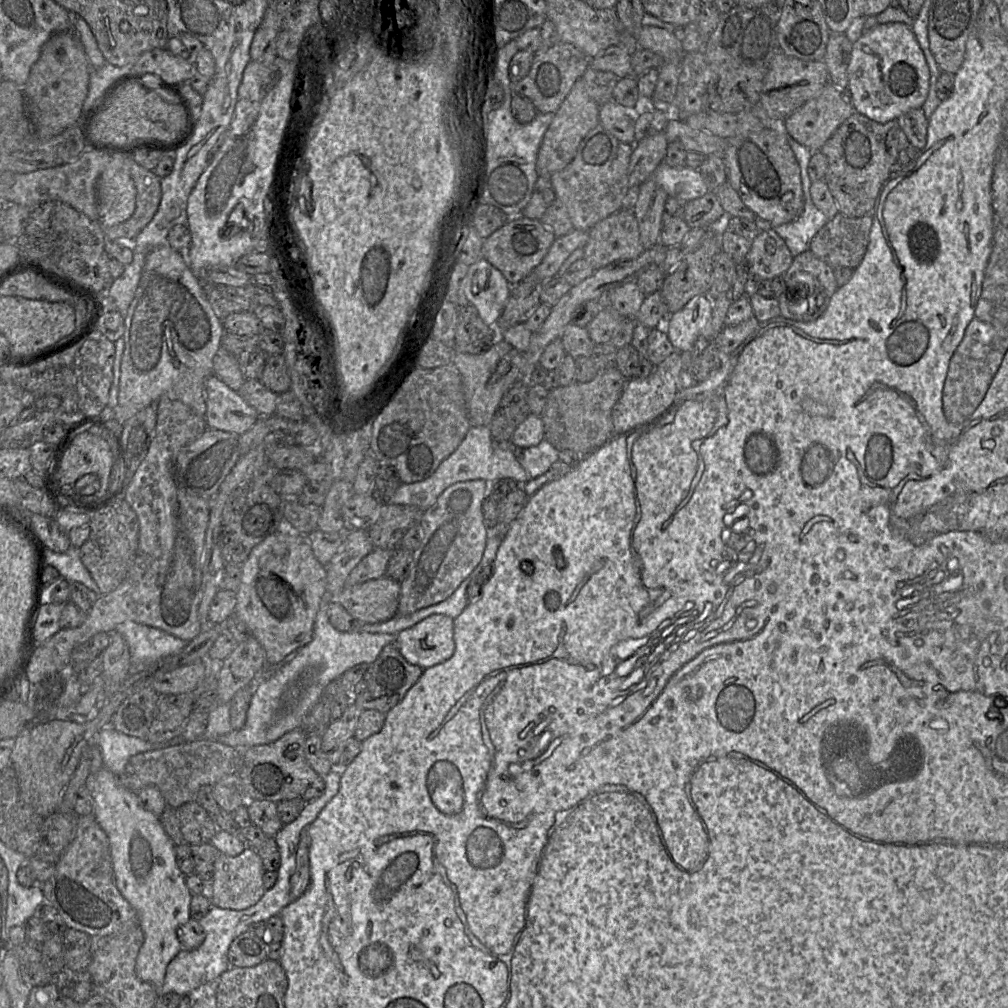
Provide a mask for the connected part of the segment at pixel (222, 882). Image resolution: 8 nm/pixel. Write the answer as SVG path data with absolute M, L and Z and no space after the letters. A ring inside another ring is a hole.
M246 849L235 857L220 853L214 862L214 874L206 895L213 906L222 909L244 910L255 905L265 892L263 876L265 869L256 850Z

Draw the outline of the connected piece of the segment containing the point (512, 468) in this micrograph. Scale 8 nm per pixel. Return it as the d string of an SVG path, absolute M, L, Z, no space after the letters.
M471 426L456 450L440 463L430 477L415 483L401 483L389 504L411 506L426 511L448 487L470 480L493 483L500 479L513 479L524 485L530 479L546 473L558 461L558 454L559 451L543 439L537 446L526 448L521 459L516 459L511 450L494 448L489 426Z

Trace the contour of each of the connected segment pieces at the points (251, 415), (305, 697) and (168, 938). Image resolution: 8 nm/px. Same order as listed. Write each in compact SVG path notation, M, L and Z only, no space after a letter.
M214 374L205 380L205 421L209 429L241 435L260 418L236 391Z
M489 534L480 563L457 590L446 600L420 609L408 616L396 615L382 623L362 624L360 631L340 632L330 624L329 620L323 622L323 614L319 610L314 623L312 640L281 665L275 667L269 676L259 679L255 684L244 727L238 731L232 730L218 739L210 740L235 749L247 749L252 746L273 743L287 732L299 729L303 719L319 702L324 689L330 682L354 666L372 664L386 645L396 642L396 635L399 632L413 627L434 614L446 615L452 619L458 617L469 603L467 588L470 581L479 575L483 568L493 566L502 540L503 537Z
M102 767L89 774L85 787L93 798L92 815L109 839L116 886L135 910L144 934L136 959L136 974L160 990L168 964L182 949L177 929L191 918L193 894L176 864L176 846L165 833L159 817L141 806L138 793L123 787L118 775Z

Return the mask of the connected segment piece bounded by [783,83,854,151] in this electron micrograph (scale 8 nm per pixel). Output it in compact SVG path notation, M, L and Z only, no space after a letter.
M828 83L818 95L788 116L783 124L789 137L811 151L818 151L834 131L853 113L854 108L848 100L847 93Z

